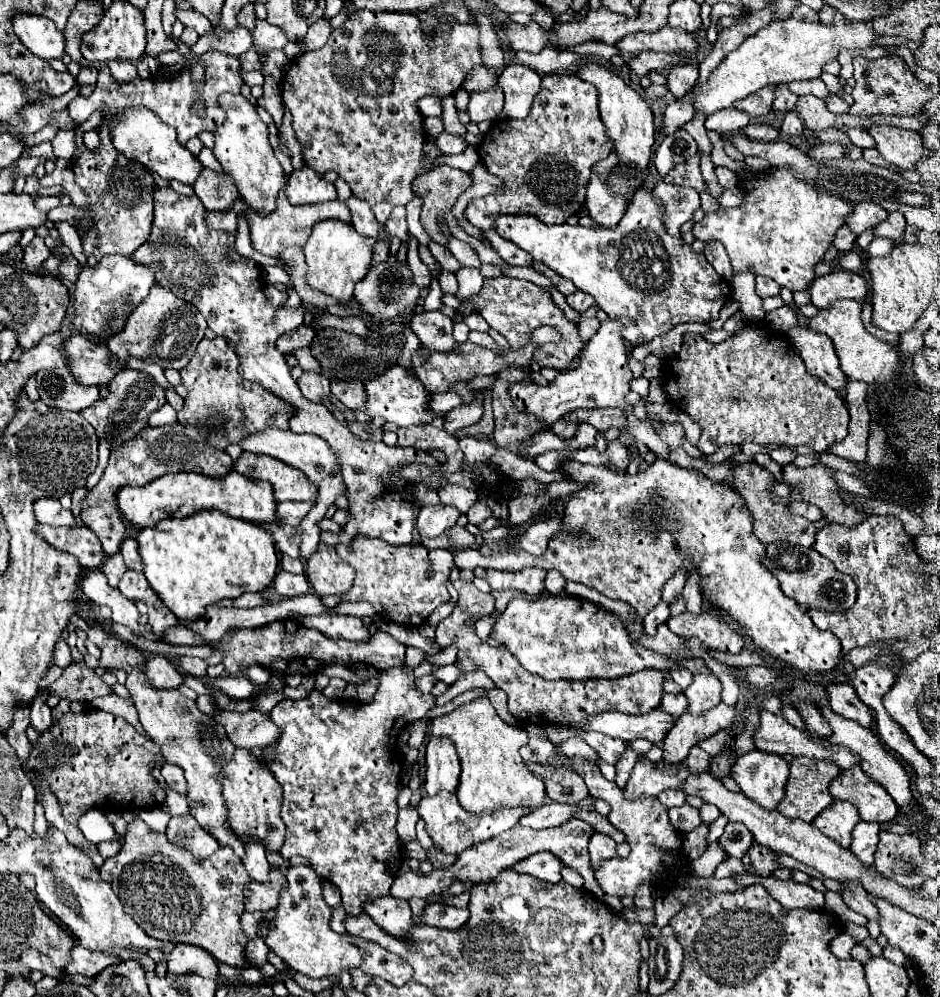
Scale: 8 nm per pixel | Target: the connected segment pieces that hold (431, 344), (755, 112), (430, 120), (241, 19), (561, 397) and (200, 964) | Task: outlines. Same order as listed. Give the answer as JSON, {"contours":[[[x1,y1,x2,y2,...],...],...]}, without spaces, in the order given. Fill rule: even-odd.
{"contours":[[[424,311,420,315,412,315,410,329,418,335,420,343,432,351,452,351,458,347,452,337,452,319,442,311]],[[762,87,760,91,748,95,746,99,736,101,734,109,744,111,750,117,760,117,772,109,772,101,774,101,774,87]],[[427,117,424,119,424,128,429,136,437,137,444,131,441,117]],[[244,5,244,7,242,7,240,11,238,11,236,19,238,19,238,23,240,23,242,27,246,27,248,31,254,31,254,23,256,23,256,15,254,15,254,5]],[[618,319,600,321,598,331,590,337,584,349,578,355,574,369,560,373,548,387,534,383,514,383,510,387,510,397,514,405,524,413,534,413,538,419,548,425,572,413,574,409,594,409,594,407,620,407,628,409,624,395,630,391,628,383,632,381,632,371,628,369,628,349,626,339,622,337,622,323]],[[174,945,170,953,164,953,168,959,168,979,174,981,174,977,182,973,198,973,208,979,218,979,218,965,212,955,208,955,204,949,194,945]]]}

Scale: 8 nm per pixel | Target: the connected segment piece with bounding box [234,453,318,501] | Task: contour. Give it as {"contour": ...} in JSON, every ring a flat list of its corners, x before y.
{"contour":[[242,453,234,463,234,469,252,479,266,479,274,487,276,501,308,501,316,499,318,491,302,471,280,463,274,457]]}

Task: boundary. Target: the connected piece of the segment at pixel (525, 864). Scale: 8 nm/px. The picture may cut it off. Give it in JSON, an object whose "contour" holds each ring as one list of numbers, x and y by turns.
{"contour":[[546,851,542,853,536,853,536,855,530,855,522,861,518,861,512,869,516,873,522,873,522,875,532,875,540,881,548,881,548,883,558,883,562,877,560,877,560,871,562,871,562,861]]}

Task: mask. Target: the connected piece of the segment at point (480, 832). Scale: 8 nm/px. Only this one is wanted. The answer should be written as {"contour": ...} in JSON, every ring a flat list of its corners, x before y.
{"contour":[[440,791,434,797,422,797,418,803,418,813,426,823,426,831,432,837,432,841,440,847,442,853,452,853,452,855,460,855,464,849,474,847,478,843,484,843,496,835,500,835,502,831,512,829,518,819,522,815,528,815,528,809,502,809,502,811,494,811,494,813,482,813,482,815,472,815,466,809,460,807,456,795,448,793,448,791]]}

